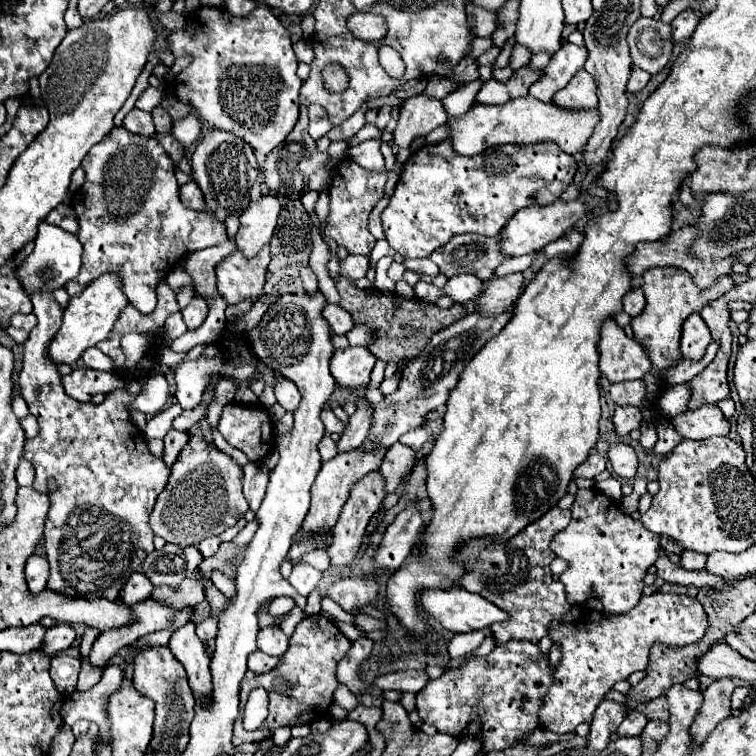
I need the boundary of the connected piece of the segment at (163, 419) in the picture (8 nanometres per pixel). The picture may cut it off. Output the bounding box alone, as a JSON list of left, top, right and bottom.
[145,402,181,438]

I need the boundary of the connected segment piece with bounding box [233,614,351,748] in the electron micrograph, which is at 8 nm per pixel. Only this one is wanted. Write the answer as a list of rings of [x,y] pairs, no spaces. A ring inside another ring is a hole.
[[[305,616],[297,626],[295,626],[295,632],[293,632],[293,636],[289,638],[289,650],[279,658],[279,664],[271,670],[271,672],[267,672],[267,674],[255,674],[255,672],[251,672],[251,670],[247,670],[247,674],[245,674],[245,678],[243,678],[243,682],[241,682],[241,714],[243,714],[243,706],[245,706],[245,702],[247,702],[247,696],[249,696],[249,692],[253,690],[253,688],[265,688],[267,690],[267,694],[269,694],[269,716],[267,716],[267,720],[261,724],[261,728],[257,728],[255,732],[247,732],[245,728],[243,728],[243,724],[239,724],[239,718],[237,718],[237,724],[235,724],[235,730],[233,730],[233,746],[235,748],[239,748],[241,744],[247,744],[247,742],[263,742],[263,740],[267,740],[267,738],[271,738],[273,736],[273,730],[275,728],[279,728],[279,726],[297,726],[297,724],[311,724],[317,716],[319,718],[323,718],[327,712],[329,712],[329,706],[333,704],[333,692],[335,692],[335,688],[337,688],[337,676],[335,676],[335,666],[337,666],[337,662],[347,654],[347,650],[351,648],[351,642],[335,628],[335,624],[331,622],[331,620],[327,620],[327,618],[323,618],[323,616]],[[279,674],[283,674],[283,676],[287,676],[289,678],[289,682],[291,682],[291,686],[293,686],[293,696],[291,698],[283,698],[283,696],[279,696],[279,694],[275,694],[273,692],[273,688],[271,688],[271,682],[273,682],[273,678],[275,676],[279,676]]]

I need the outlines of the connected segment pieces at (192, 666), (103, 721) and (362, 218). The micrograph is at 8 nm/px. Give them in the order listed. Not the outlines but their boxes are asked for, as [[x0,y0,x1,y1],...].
[[167,622,211,702],[61,666,123,740],[323,160,387,256]]

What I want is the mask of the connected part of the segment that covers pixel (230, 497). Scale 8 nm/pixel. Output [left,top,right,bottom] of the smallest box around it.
[149,436,249,544]

